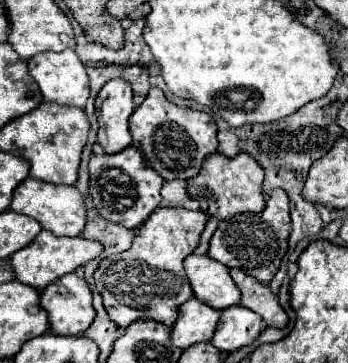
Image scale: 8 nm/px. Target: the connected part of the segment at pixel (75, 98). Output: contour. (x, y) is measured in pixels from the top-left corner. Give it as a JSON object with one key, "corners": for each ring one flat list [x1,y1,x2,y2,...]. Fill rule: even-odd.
{"corners":[[63,50,63,52,47,52,33,56,29,60,29,72,33,80,39,84,43,100,45,102,57,102,57,104,69,104,83,108,89,98,89,78,85,72,85,66,81,64,75,50]]}

